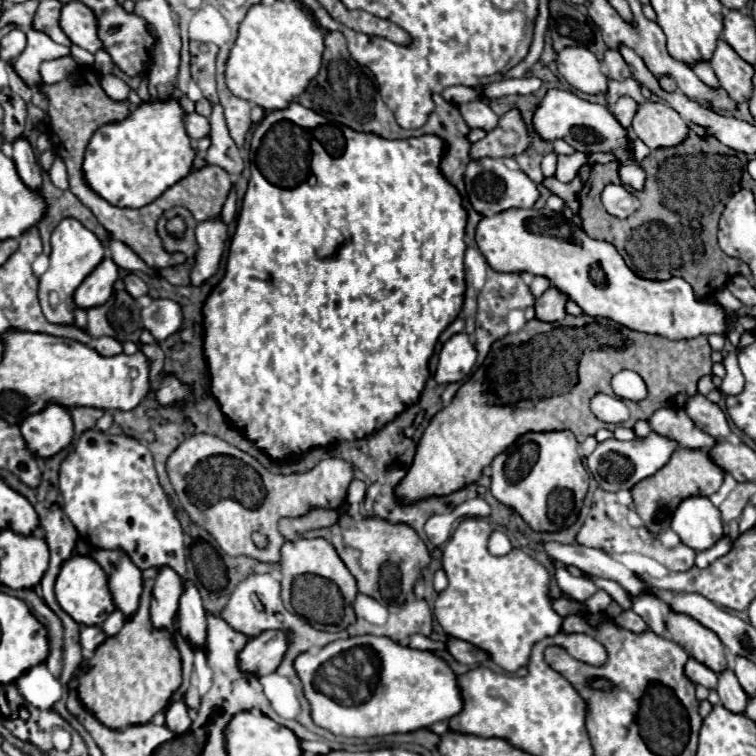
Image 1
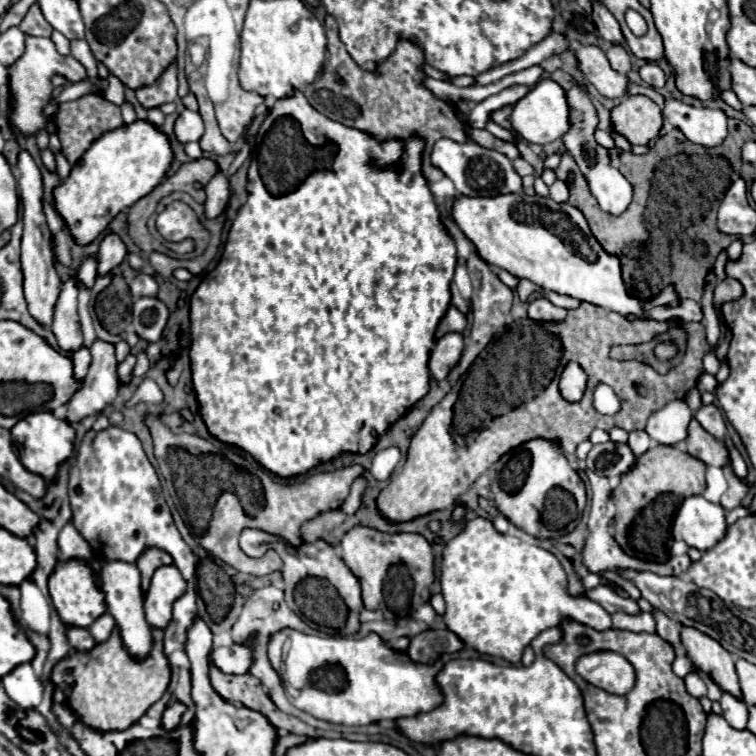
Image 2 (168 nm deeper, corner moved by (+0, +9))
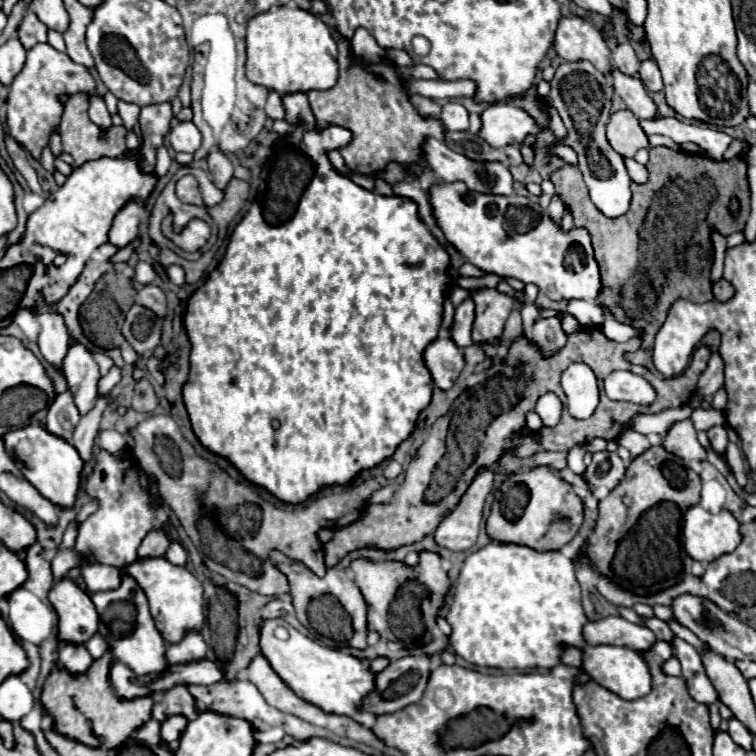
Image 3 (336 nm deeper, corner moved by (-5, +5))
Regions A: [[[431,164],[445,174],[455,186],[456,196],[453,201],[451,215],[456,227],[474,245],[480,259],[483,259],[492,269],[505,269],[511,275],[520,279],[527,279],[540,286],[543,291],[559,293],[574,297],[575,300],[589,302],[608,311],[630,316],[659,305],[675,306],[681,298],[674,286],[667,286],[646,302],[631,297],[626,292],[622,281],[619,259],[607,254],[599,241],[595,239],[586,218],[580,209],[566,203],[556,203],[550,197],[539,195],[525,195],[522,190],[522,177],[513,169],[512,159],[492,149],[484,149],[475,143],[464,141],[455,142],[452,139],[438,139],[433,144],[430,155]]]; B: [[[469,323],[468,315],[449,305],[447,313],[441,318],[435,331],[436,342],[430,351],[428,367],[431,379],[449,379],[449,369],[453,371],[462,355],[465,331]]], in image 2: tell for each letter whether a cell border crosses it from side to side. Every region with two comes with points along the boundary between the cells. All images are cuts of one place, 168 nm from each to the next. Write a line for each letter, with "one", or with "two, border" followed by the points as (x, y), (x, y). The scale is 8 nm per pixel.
A: two, border (522, 190), (494, 196), (457, 195)
B: two, border (464, 333), (456, 331), (447, 332), (436, 340)

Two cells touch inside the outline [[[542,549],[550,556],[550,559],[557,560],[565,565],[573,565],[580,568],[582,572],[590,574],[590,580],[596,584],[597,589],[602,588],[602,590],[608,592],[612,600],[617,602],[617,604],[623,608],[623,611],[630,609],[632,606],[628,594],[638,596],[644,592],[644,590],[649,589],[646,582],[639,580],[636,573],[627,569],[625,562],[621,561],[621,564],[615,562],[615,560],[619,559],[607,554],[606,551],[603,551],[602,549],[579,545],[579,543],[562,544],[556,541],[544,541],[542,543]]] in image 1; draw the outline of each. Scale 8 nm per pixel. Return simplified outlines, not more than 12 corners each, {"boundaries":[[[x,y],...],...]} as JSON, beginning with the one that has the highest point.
{"boundaries":[[[544,541],[550,559],[618,582],[628,594],[649,589],[625,562],[602,549]],[[591,576],[597,589],[609,593],[624,610],[631,608],[628,593],[618,582]]]}

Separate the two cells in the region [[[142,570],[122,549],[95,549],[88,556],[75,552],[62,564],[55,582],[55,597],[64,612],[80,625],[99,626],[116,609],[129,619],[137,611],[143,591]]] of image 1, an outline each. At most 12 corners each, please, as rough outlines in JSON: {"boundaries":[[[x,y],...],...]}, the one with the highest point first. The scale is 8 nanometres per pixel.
{"boundaries":[[[91,549],[116,609],[129,619],[143,591],[142,570],[122,549]],[[91,555],[66,559],[54,591],[80,625],[116,610],[109,580]]]}

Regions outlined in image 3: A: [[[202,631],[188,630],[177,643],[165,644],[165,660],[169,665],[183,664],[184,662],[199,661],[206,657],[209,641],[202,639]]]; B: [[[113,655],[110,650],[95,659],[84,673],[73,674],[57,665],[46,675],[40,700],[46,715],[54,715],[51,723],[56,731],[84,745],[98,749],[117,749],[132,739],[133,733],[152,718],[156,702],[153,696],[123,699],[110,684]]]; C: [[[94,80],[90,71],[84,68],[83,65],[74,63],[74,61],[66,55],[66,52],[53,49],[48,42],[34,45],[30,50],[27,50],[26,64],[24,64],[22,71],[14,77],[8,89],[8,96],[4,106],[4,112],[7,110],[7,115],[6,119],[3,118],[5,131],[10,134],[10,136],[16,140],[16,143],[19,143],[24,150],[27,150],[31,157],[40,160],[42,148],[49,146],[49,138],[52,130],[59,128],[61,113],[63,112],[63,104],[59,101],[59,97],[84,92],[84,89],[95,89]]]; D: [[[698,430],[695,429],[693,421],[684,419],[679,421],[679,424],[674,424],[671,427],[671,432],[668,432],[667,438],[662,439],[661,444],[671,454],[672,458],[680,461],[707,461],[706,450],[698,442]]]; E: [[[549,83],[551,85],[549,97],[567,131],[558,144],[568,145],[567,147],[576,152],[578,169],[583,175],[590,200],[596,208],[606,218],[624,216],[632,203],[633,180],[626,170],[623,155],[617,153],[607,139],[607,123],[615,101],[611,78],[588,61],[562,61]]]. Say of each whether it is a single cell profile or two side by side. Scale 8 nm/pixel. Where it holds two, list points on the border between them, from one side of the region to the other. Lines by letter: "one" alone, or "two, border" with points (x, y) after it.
A: one
B: one
C: one
D: one
E: one

